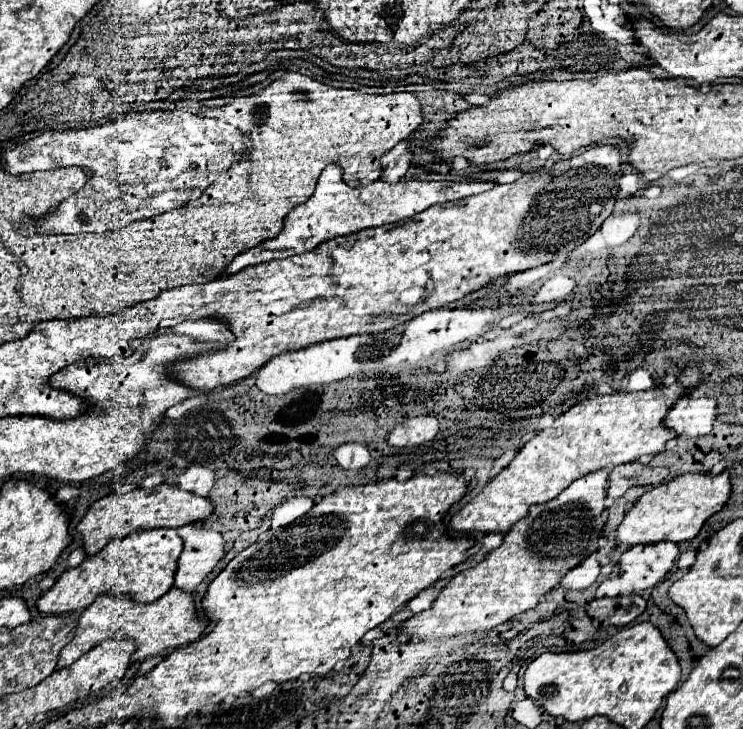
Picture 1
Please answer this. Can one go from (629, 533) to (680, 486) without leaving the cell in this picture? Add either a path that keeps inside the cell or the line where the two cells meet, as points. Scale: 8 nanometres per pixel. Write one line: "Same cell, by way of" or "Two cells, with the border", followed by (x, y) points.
Same cell, by way of (656, 506), (672, 493)

